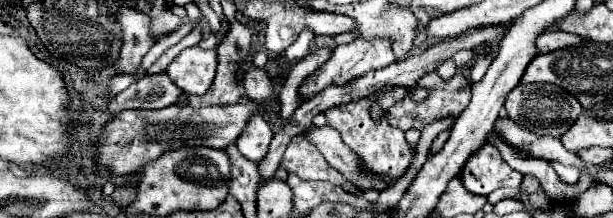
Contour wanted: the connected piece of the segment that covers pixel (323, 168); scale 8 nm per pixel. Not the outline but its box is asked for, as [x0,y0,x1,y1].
[281,134,345,186]

